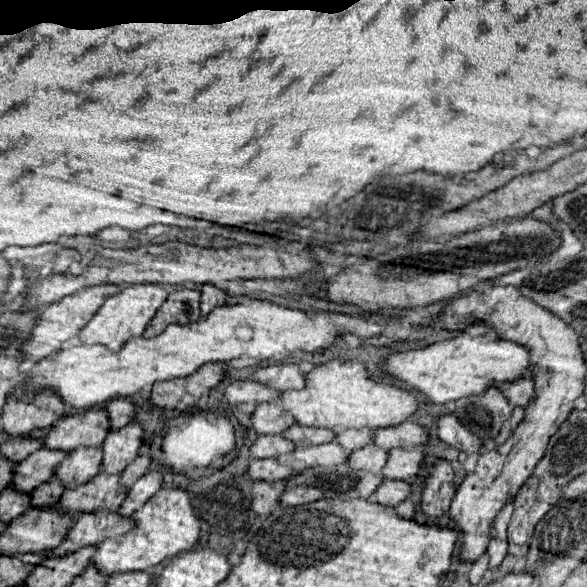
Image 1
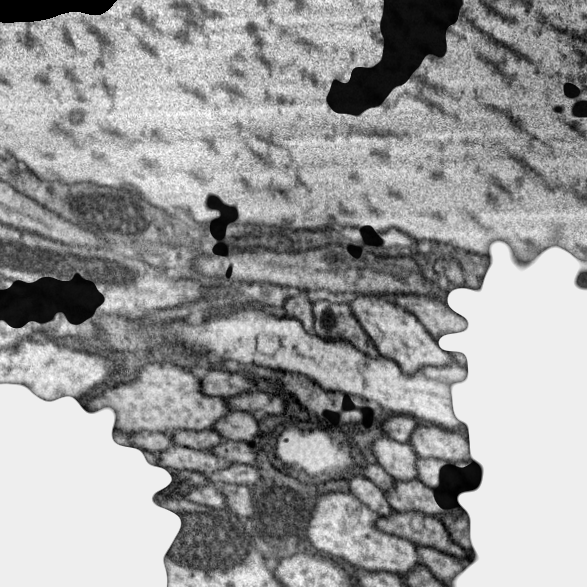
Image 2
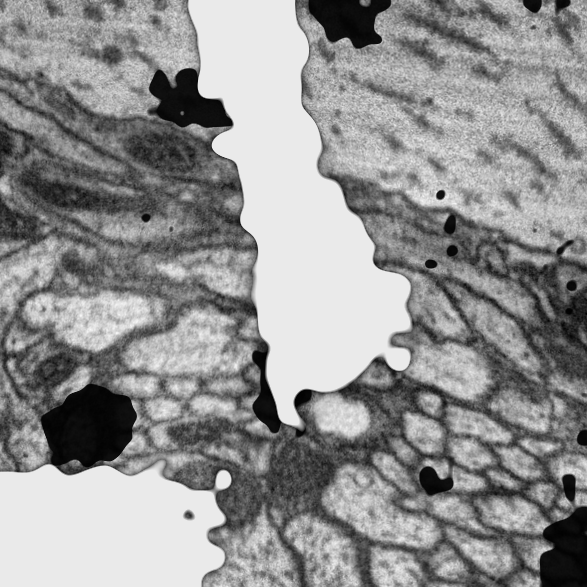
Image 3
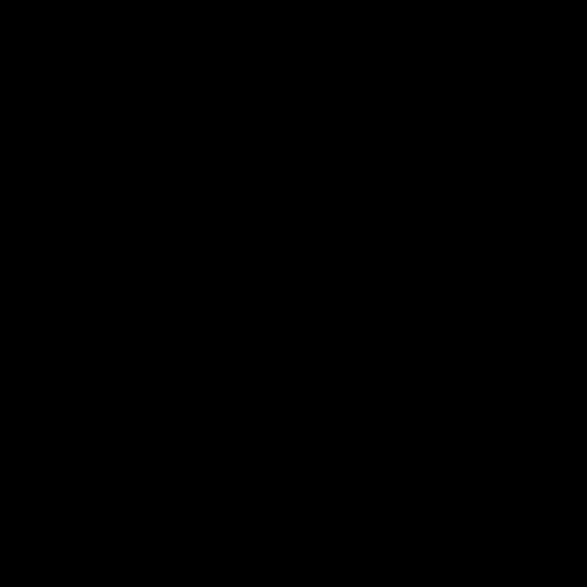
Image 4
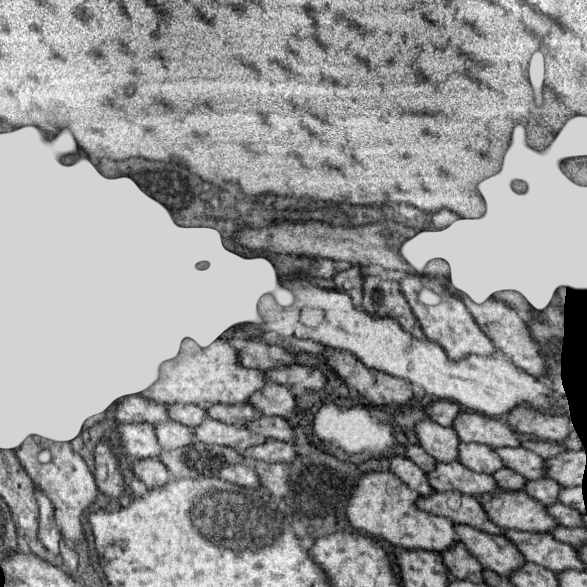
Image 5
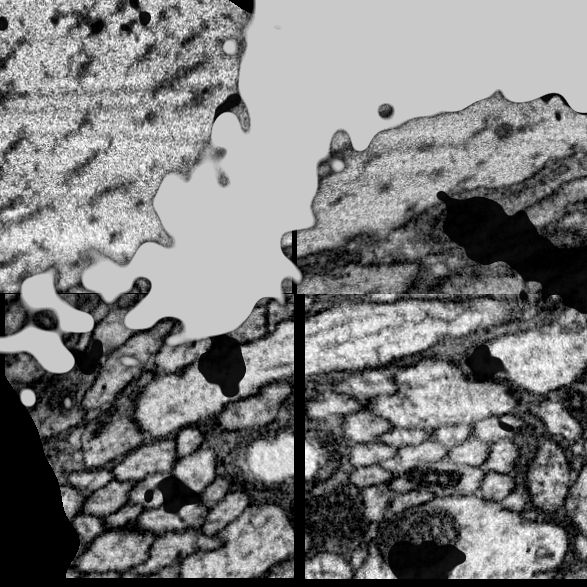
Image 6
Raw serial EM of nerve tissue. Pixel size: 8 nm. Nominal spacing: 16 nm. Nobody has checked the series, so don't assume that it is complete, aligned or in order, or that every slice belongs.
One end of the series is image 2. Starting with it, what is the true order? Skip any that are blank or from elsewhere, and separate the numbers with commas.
2, 5, 1, 3, 6

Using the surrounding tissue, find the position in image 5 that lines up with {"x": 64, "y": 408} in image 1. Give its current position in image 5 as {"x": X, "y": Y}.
{"x": 505, "y": 415}

